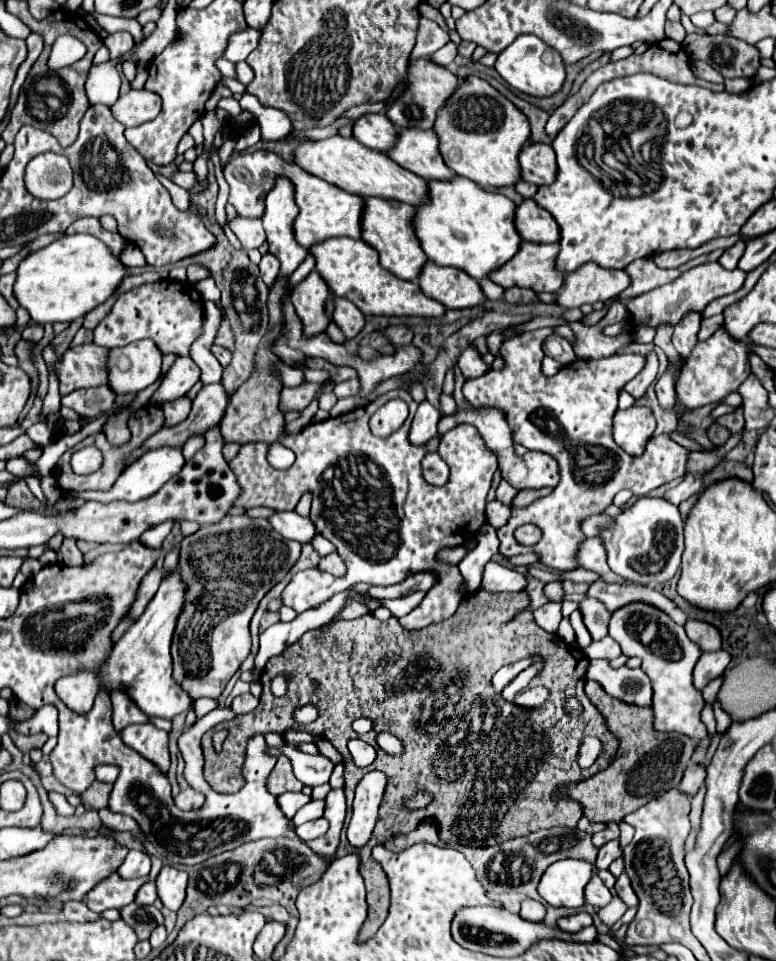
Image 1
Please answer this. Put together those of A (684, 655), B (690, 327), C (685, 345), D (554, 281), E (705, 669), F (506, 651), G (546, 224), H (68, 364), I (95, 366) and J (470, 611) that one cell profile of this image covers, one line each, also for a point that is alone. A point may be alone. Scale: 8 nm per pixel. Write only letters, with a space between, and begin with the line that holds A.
A
B C
D
E
F J
G
H I

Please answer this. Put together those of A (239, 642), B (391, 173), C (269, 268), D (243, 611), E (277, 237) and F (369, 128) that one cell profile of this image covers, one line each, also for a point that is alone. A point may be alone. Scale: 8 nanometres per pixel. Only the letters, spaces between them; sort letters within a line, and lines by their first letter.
A D
B
C
E
F

